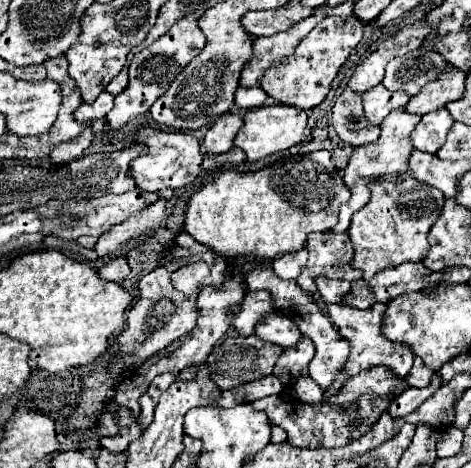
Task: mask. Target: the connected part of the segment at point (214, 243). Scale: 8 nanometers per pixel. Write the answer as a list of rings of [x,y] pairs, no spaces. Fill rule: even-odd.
[[[312,151],[306,155],[294,155],[280,163],[268,165],[256,173],[226,171],[206,183],[188,201],[184,229],[202,245],[210,247],[216,257],[226,261],[236,257],[260,257],[276,259],[284,253],[294,253],[306,247],[310,233],[328,233],[338,223],[338,207],[350,199],[350,189],[332,165],[328,151]]]

